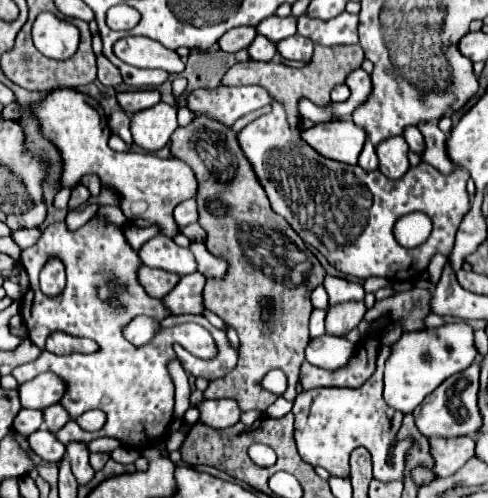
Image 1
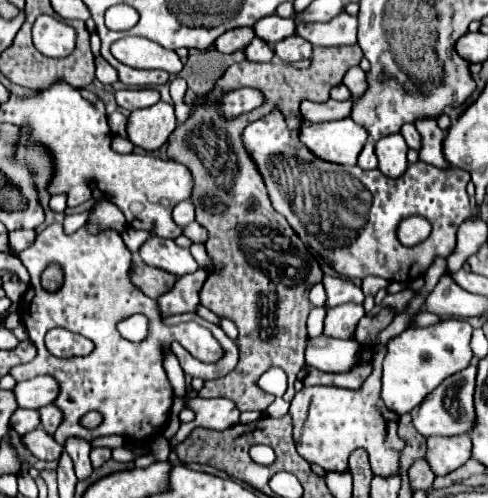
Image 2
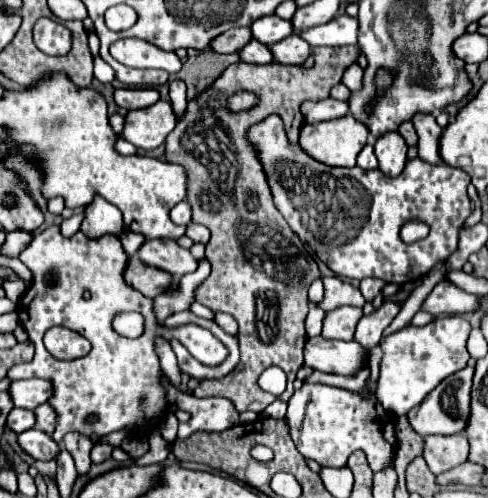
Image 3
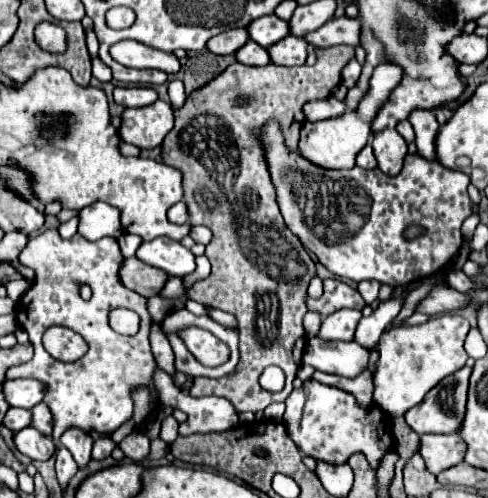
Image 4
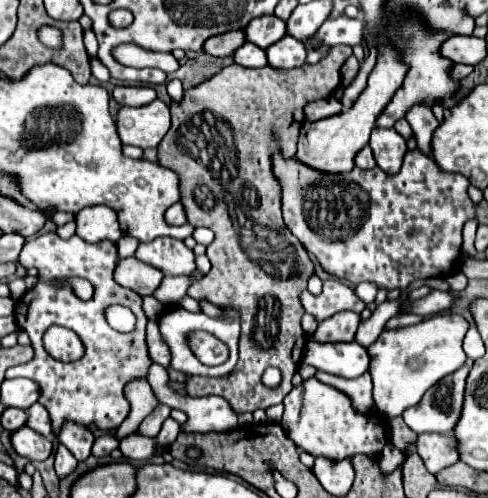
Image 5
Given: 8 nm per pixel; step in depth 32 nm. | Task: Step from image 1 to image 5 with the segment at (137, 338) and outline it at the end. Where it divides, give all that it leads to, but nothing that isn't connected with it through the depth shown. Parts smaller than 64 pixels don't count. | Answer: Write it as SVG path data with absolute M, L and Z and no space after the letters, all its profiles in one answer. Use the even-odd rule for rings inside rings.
M114 304L114 306L108 306L108 312L104 312L108 324L114 328L114 330L120 330L120 332L130 332L136 324L136 318L134 314L130 312L130 308L126 306L120 306L120 304Z

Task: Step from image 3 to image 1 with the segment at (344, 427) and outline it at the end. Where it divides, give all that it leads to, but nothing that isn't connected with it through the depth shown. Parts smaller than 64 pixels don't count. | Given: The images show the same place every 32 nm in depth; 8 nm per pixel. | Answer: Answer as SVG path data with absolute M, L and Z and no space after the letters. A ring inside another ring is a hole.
M382 350L380 356L376 356L376 374L368 378L368 382L356 390L352 388L314 388L304 390L296 396L292 414L294 414L294 438L298 446L298 454L302 460L306 460L312 466L322 466L330 474L336 476L348 476L350 466L348 458L350 452L358 446L364 446L372 454L374 464L374 478L388 482L388 480L403 481L404 468L398 468L398 448L402 440L396 441L396 430L392 430L392 424L400 428L402 414L398 414L396 422L396 410L392 410L384 398L382 398L382 370L384 360L388 358ZM362 422L362 426L360 426ZM362 430L362 432L360 432ZM394 444L394 453L390 457L390 448Z

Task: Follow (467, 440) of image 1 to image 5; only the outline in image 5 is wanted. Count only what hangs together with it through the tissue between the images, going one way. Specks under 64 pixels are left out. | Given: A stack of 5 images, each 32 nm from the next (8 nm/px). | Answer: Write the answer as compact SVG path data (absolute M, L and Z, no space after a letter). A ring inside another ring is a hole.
M420 434L416 440L416 452L424 460L426 468L436 474L438 470L458 462L458 452L450 436L440 434Z

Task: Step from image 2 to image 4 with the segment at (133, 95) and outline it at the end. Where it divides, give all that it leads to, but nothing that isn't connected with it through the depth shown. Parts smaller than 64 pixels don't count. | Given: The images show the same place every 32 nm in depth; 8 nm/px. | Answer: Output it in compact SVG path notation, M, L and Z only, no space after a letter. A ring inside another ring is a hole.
M134 86L134 88L114 88L114 100L120 106L126 108L142 108L158 100L158 94L154 88L146 86Z

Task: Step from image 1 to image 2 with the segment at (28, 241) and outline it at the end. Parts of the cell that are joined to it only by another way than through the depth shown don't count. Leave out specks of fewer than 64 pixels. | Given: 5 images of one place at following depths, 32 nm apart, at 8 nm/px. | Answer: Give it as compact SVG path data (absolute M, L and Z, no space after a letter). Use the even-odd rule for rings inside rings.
M14 230L14 232L10 232L10 234L8 234L8 240L10 240L10 244L12 244L10 252L12 252L14 256L20 254L24 248L28 248L28 246L34 242L34 236L36 236L34 230Z

